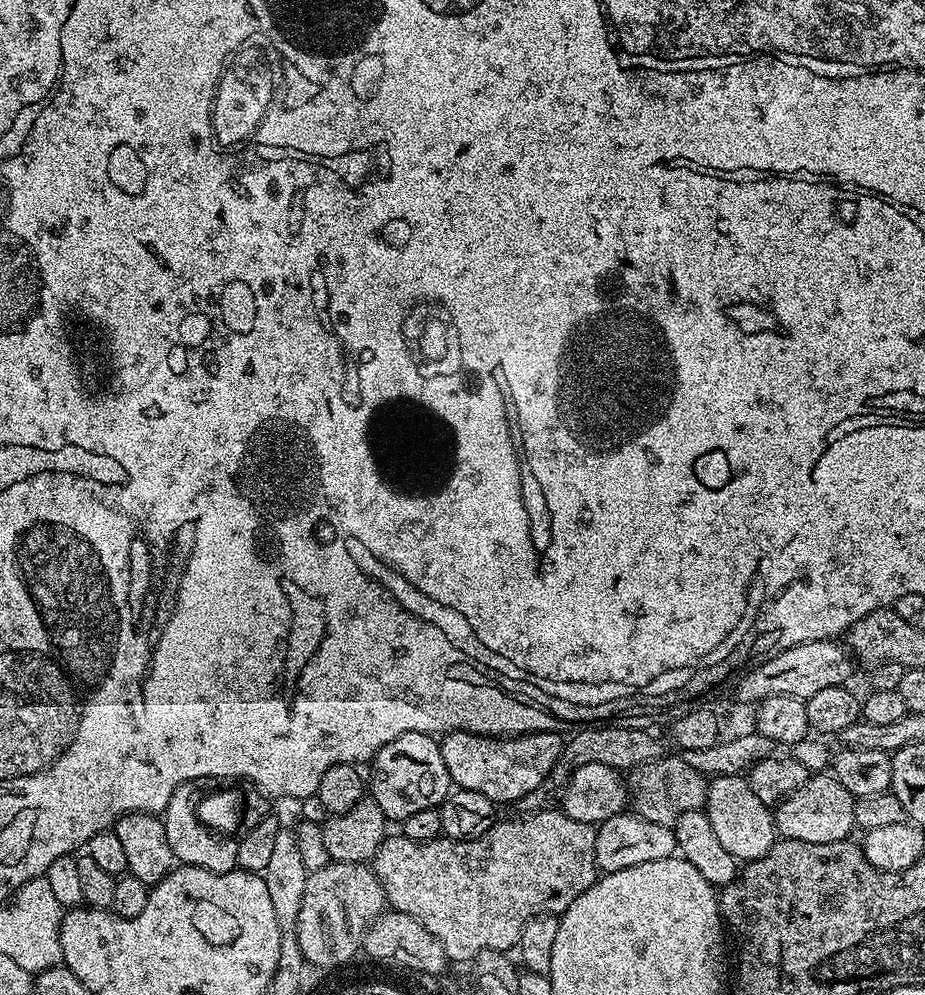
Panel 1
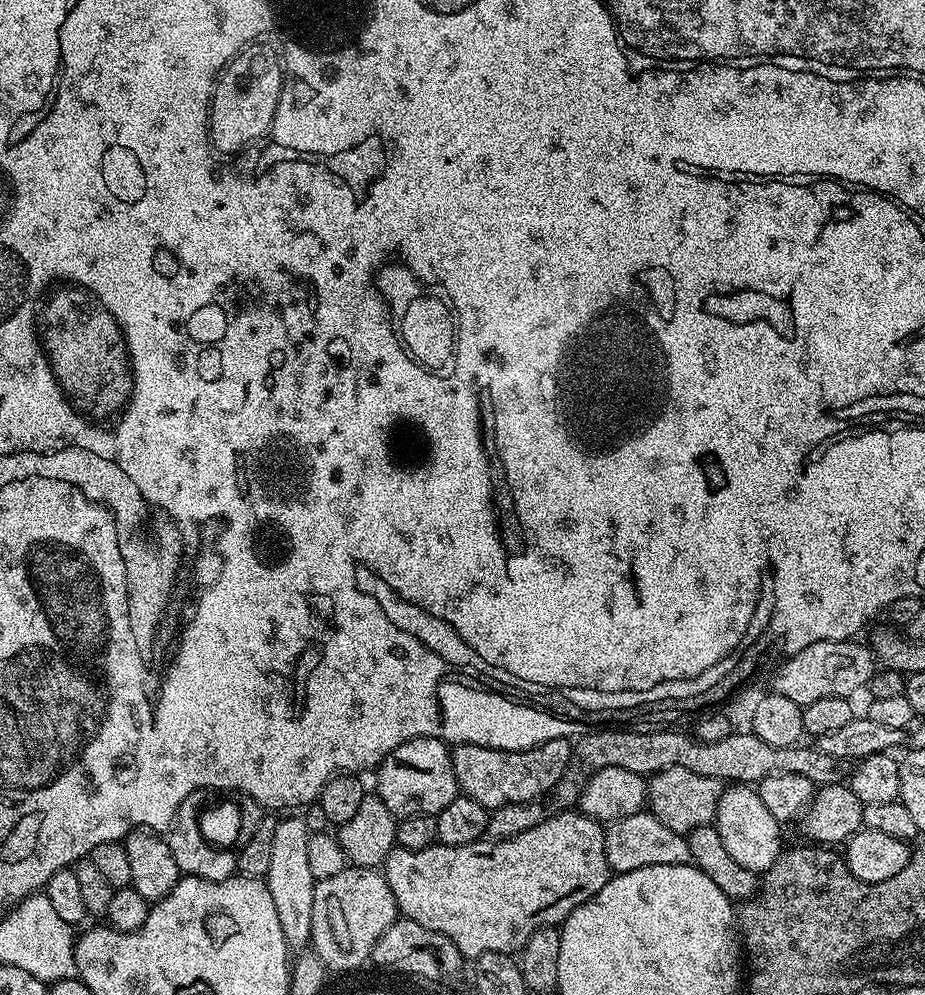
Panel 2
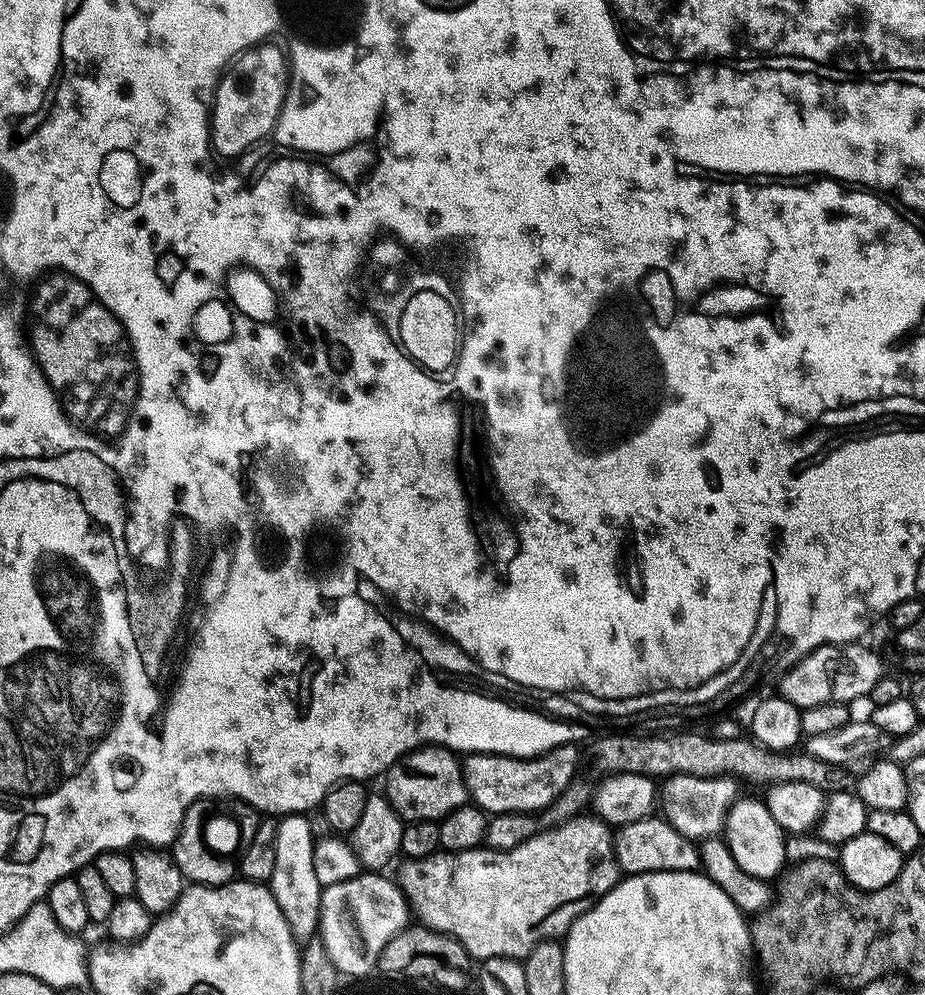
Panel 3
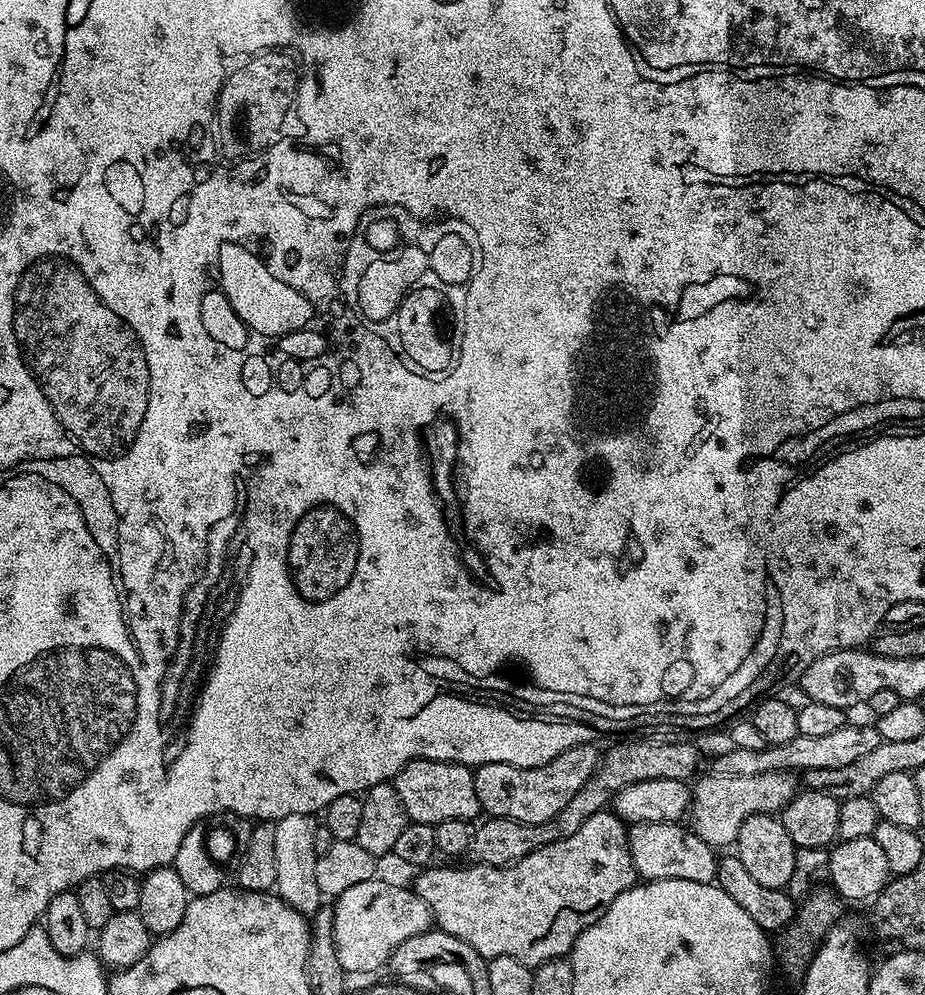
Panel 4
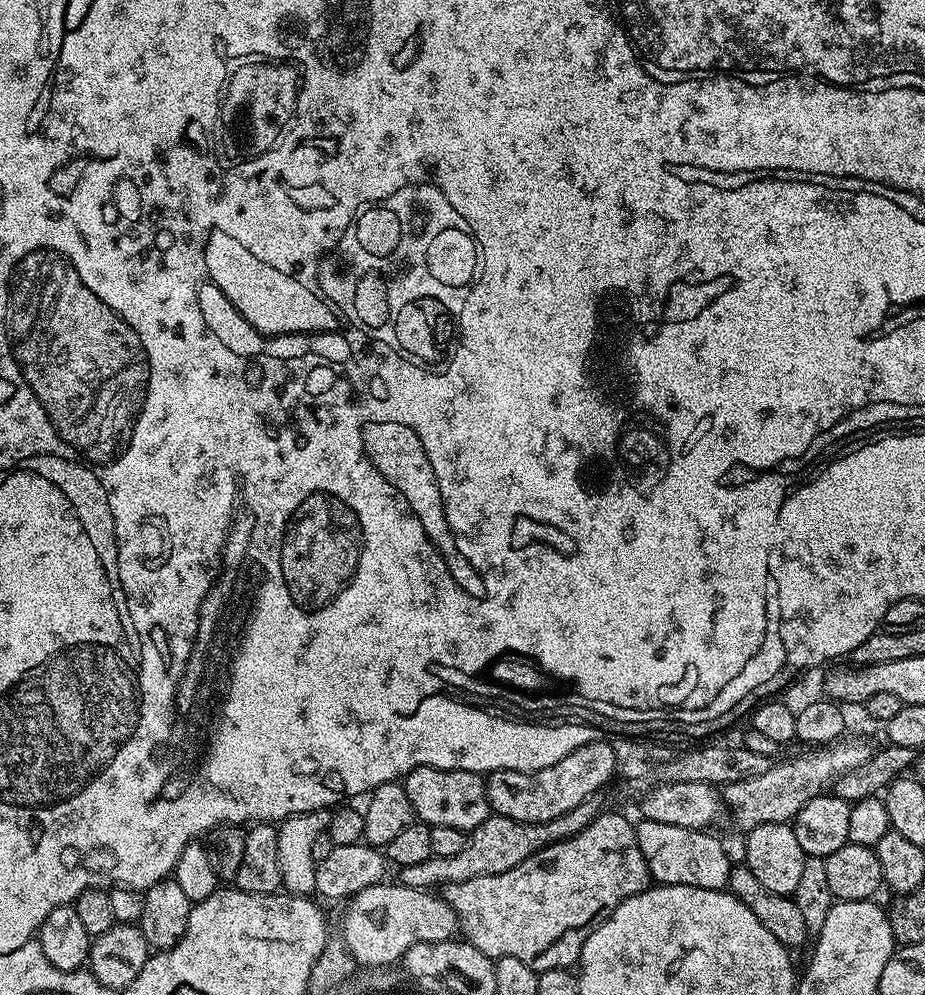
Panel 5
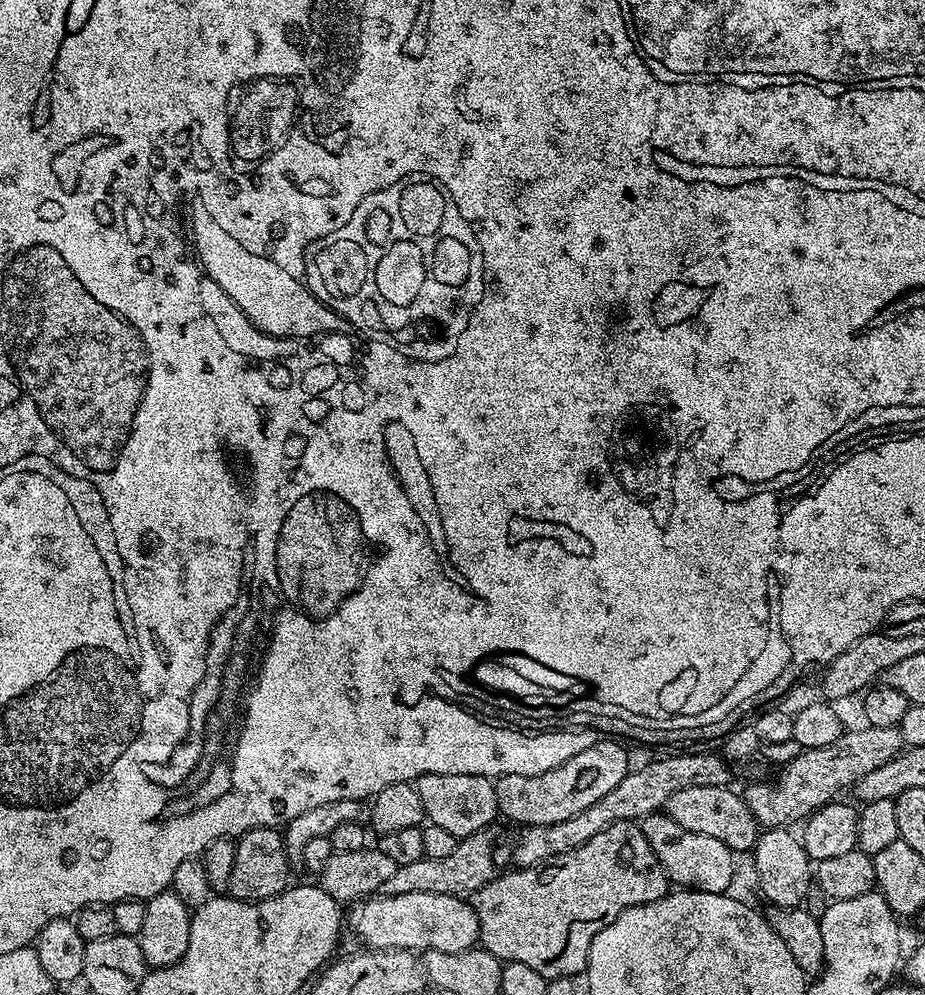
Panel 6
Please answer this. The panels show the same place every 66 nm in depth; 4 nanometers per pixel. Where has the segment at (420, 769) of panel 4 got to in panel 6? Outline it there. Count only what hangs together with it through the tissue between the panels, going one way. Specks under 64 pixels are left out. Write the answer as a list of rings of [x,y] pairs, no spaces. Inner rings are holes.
[[[426,774],[415,780],[414,787],[418,798],[422,798],[422,806],[427,823],[434,826],[442,826],[442,830],[454,834],[457,838],[463,838],[489,827],[492,819],[497,819],[496,811],[496,786],[487,776],[475,776],[474,774]]]

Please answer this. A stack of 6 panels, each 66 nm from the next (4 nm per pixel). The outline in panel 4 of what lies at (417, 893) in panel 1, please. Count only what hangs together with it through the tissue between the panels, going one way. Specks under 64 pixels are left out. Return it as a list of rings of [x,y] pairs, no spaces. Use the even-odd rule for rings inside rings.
[[[603,810],[591,814],[571,836],[552,841],[540,848],[536,848],[532,853],[526,854],[521,860],[515,860],[511,864],[506,864],[503,867],[475,862],[468,862],[465,868],[436,867],[429,866],[423,869],[417,875],[420,877],[417,878],[416,884],[414,883],[414,891],[420,895],[422,902],[426,902],[426,906],[430,906],[435,927],[441,932],[454,934],[458,938],[462,938],[462,942],[474,946],[477,954],[484,957],[487,961],[498,958],[499,956],[509,956],[518,962],[522,962],[522,966],[533,970],[546,960],[558,960],[567,957],[571,953],[572,947],[576,945],[576,939],[582,934],[582,930],[586,930],[590,925],[596,924],[598,918],[602,918],[602,914],[610,906],[610,902],[614,902],[614,898],[618,898],[618,894],[625,892],[625,890],[637,883],[638,880],[636,871],[634,870],[634,862],[630,858],[628,828],[624,821],[612,810]]]

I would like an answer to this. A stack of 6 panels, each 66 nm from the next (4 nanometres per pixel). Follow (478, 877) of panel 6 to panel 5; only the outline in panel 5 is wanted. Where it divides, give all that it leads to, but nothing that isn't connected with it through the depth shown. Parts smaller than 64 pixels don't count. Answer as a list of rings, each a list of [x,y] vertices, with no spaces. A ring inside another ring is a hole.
[[[567,811],[566,814],[548,823],[528,824],[518,823],[512,818],[506,818],[505,815],[491,813],[479,826],[467,833],[461,852],[451,858],[433,856],[425,862],[418,862],[415,866],[401,868],[397,871],[397,879],[408,888],[428,890],[438,884],[447,886],[486,874],[504,873],[520,865],[536,852],[540,852],[547,845],[576,836],[592,820],[591,816],[572,816],[570,811]]]

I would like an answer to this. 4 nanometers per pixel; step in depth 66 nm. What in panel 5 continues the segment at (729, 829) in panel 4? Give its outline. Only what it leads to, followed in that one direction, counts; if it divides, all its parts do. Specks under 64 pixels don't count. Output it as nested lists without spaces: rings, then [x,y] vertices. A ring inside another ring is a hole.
[[[841,738],[833,744],[823,745],[819,750],[808,750],[805,756],[792,756],[789,760],[773,763],[766,774],[758,778],[746,778],[742,782],[723,785],[722,800],[736,815],[744,830],[751,830],[763,824],[787,824],[795,820],[798,810],[810,802],[810,798],[823,796],[842,774],[858,770],[862,762],[872,757],[874,748],[864,740]]]

